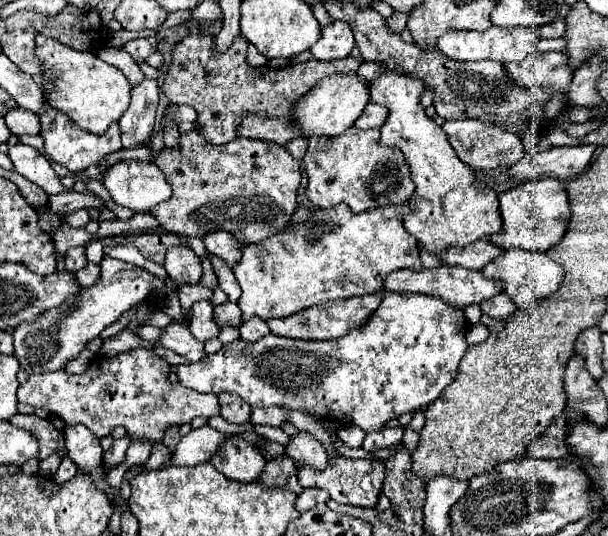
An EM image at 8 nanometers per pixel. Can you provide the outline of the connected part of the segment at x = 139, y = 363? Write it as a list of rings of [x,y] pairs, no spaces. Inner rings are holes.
[[[149,348],[121,352],[113,358],[93,358],[91,364],[87,366],[87,370],[77,376],[67,374],[65,370],[49,372],[49,374],[31,374],[29,380],[19,386],[17,398],[23,404],[29,404],[33,408],[43,408],[49,414],[59,416],[65,424],[85,424],[93,434],[97,434],[97,438],[107,436],[115,426],[123,426],[133,442],[143,440],[143,442],[151,442],[151,444],[161,442],[165,436],[165,430],[171,426],[189,424],[197,416],[211,418],[211,416],[219,414],[217,396],[201,394],[201,392],[189,390],[185,386],[171,384],[169,382],[169,364],[163,358],[155,356],[153,350],[149,350]]]

